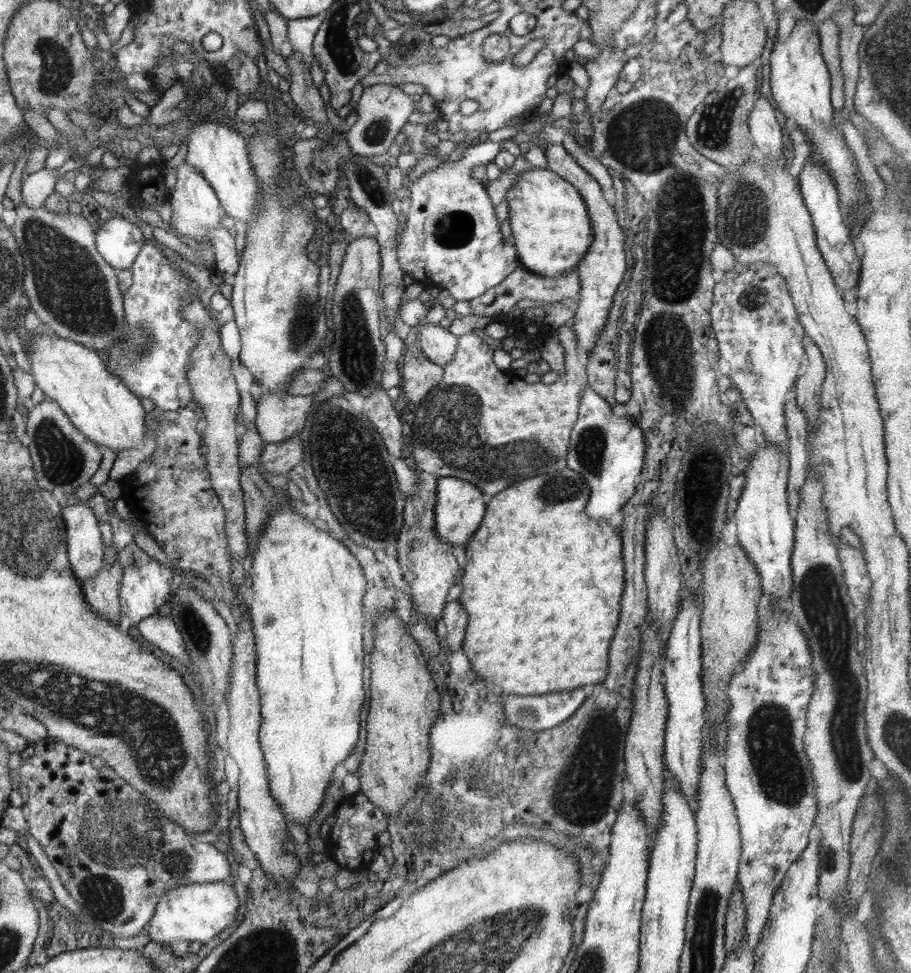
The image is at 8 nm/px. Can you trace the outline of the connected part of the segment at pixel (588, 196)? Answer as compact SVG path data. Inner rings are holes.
M530 134L530 136L532 144L540 145L540 148L544 150L544 155L548 161L546 169L572 184L572 187L579 191L580 196L584 199L584 204L588 208L593 239L588 250L576 266L575 281L580 293L578 293L579 298L574 306L573 329L578 342L581 342L582 348L589 355L598 333L601 333L604 324L606 324L606 316L610 312L612 296L614 296L618 284L624 280L624 272L626 272L625 235L618 222L617 214L604 199L600 184L582 166L578 165L578 162L570 155L570 152L560 142L549 142L536 137L535 134Z

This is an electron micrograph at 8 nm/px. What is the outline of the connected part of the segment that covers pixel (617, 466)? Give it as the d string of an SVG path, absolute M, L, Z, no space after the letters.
M587 384L581 392L579 417L572 428L567 467L582 475L590 487L590 494L585 504L585 513L594 520L610 520L616 512L620 512L628 499L636 492L638 478L644 466L645 444L644 433L636 424L636 417L616 417L612 413L612 406L592 387Z

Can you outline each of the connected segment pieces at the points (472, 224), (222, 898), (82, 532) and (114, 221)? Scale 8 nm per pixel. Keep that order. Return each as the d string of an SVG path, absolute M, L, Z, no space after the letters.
M490 140L476 144L476 146L472 146L468 150L465 150L461 156L449 159L448 161L440 164L436 170L432 170L432 172L426 172L424 176L414 180L411 184L408 185L408 188L410 188L409 198L411 199L411 205L408 214L406 216L403 216L404 223L406 224L406 229L404 229L402 234L398 234L398 262L400 262L402 270L405 273L412 274L415 278L414 282L422 284L426 290L432 287L436 287L450 292L450 294L452 294L456 300L470 301L473 298L481 296L481 294L483 292L486 292L486 290L491 290L492 288L498 286L498 284L500 284L500 282L502 282L506 276L508 276L516 267L520 266L517 250L515 249L512 239L502 238L502 233L500 232L501 226L498 224L495 207L492 205L492 201L490 201L490 196L487 194L486 186L483 185L481 181L476 180L471 176L474 166L478 166L479 164L492 163L495 157L501 151L502 149L500 148L499 144L495 144Z
M230 882L181 884L159 900L156 917L152 918L147 933L152 940L162 944L184 940L205 944L236 920L238 906L240 902Z
M73 500L64 508L71 568L79 582L99 574L104 565L104 541L98 518L85 504Z
M112 218L100 224L95 233L99 252L112 268L130 268L145 245L142 230L124 218Z

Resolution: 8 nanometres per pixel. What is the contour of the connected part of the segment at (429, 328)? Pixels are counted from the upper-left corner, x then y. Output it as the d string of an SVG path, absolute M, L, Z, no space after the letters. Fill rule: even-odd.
M426 319L421 320L417 326L416 343L420 345L426 358L441 367L452 362L457 351L458 337L439 324L427 323Z

